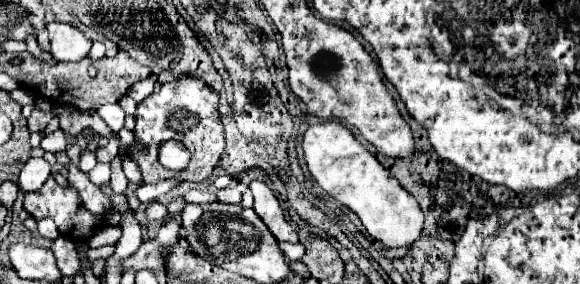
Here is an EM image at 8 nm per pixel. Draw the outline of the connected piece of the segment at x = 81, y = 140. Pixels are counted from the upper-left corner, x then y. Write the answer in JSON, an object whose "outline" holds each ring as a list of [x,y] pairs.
{"outline":[[[86,127],[86,129],[78,135],[78,145],[80,145],[80,149],[96,151],[96,149],[98,149],[98,139],[100,139],[100,135],[98,135],[94,129]]]}

